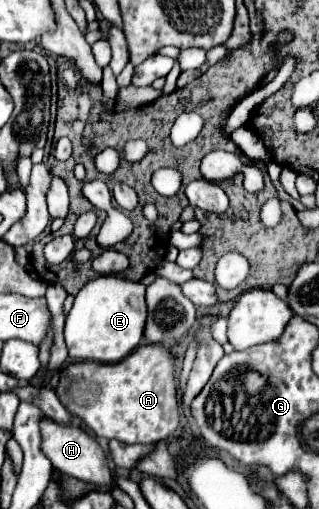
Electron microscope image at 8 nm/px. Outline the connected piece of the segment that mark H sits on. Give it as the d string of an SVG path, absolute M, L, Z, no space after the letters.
M44 417L40 421L40 435L42 435L42 451L52 461L54 469L58 469L70 477L94 483L96 487L104 487L104 489L112 487L112 473L110 473L104 449L84 429L80 429L78 425L60 425L60 423Z

